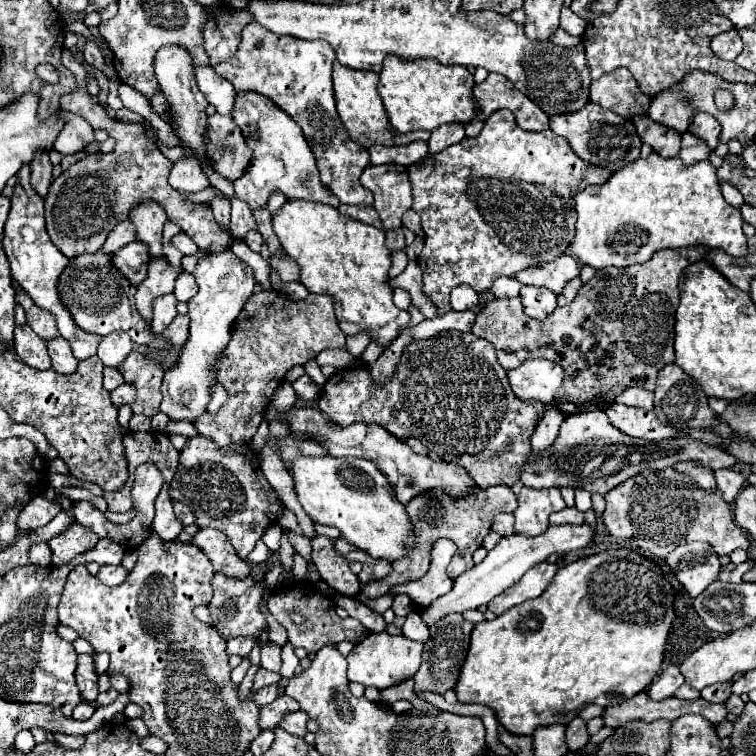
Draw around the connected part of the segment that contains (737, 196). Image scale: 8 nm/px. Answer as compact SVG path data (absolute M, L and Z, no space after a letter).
M721 182L721 192L723 192L723 196L725 196L725 200L731 204L731 206L741 206L741 202L743 202L743 198L741 198L741 192L735 188L735 186L731 186L731 184L727 184L727 182Z

